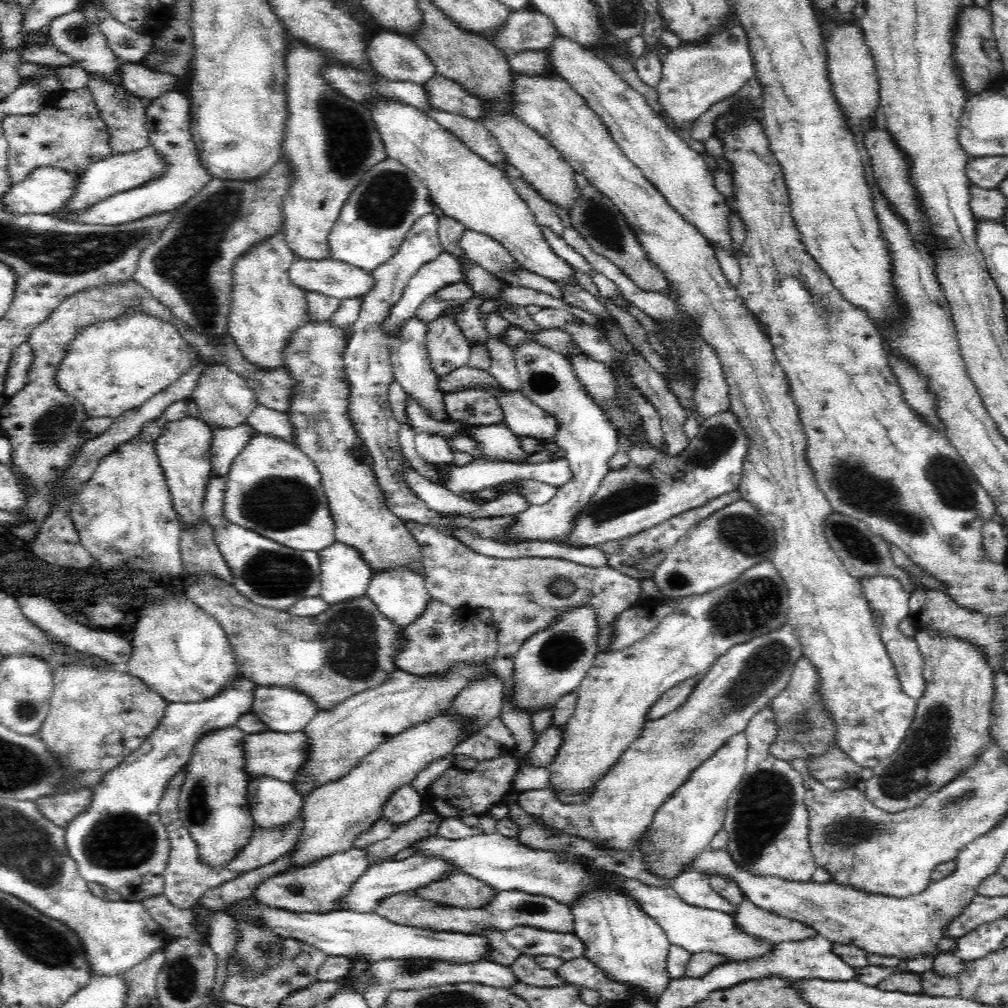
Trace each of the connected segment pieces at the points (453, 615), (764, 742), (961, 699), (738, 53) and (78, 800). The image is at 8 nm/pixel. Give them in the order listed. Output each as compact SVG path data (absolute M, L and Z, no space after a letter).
M431 597L420 620L395 634L395 649L391 657L396 669L422 675L432 671L439 673L450 661L492 659L498 646L497 626L493 621L480 619L476 608L454 607Z
M771 708L754 716L745 731L750 742L750 764L734 794L728 800L724 831L729 836L725 850L735 868L754 878L778 878L785 882L810 882L818 868L808 840L808 812L803 796L804 775L788 763L770 764L768 748L776 742L781 729L777 726Z
M927 630L917 631L914 635L924 659L926 659L926 678L929 688L926 696L919 700L919 708L913 725L902 747L889 760L874 768L873 775L864 780L863 790L868 800L878 808L888 812L914 808L922 804L934 792L940 792L950 782L964 778L970 770L979 766L981 759L992 746L990 728L992 724L992 700L994 698L993 671L986 666L981 654L973 646L961 640L939 640Z
M736 16L732 20L732 30L712 38L712 44L704 48L679 46L663 55L663 74L655 90L658 93L658 116L670 130L678 134L688 134L694 121L702 116L714 103L726 95L740 90L754 74L751 66L747 38L739 26Z
M88 788L66 796L40 797L36 803L56 825L68 829L76 820L86 815L94 804L94 788Z

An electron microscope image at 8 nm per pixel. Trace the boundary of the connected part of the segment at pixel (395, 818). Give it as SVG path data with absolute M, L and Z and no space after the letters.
M410 784L402 786L396 794L390 798L383 810L384 823L388 823L392 829L400 830L408 822L416 820L424 811L422 797Z

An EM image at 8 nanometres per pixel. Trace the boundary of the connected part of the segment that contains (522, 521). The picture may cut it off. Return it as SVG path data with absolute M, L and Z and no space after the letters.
M524 338L516 344L515 361L517 371L520 375L521 389L540 406L544 407L548 413L560 417L560 434L558 434L558 443L566 449L566 458L571 466L572 478L565 485L561 487L561 491L546 504L540 506L530 505L524 512L517 514L507 525L504 525L495 538L498 544L520 544L532 541L554 541L568 538L574 534L580 516L590 510L592 500L598 496L602 487L602 482L607 478L611 471L612 460L620 450L620 440L611 430L611 426L607 420L603 418L601 410L596 408L589 398L585 395L583 390L579 387L578 381L575 379L574 373L571 371L571 366L566 357L561 352L557 352L548 344L537 340L536 338Z

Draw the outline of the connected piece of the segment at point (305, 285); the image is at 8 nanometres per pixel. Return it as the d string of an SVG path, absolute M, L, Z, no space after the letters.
M295 259L288 266L286 275L288 275L288 281L294 287L305 293L307 292L307 294L320 294L341 300L364 296L372 286L372 282L374 282L371 272L366 272L359 267L350 266L336 259L322 260L320 263L314 263L313 260Z

